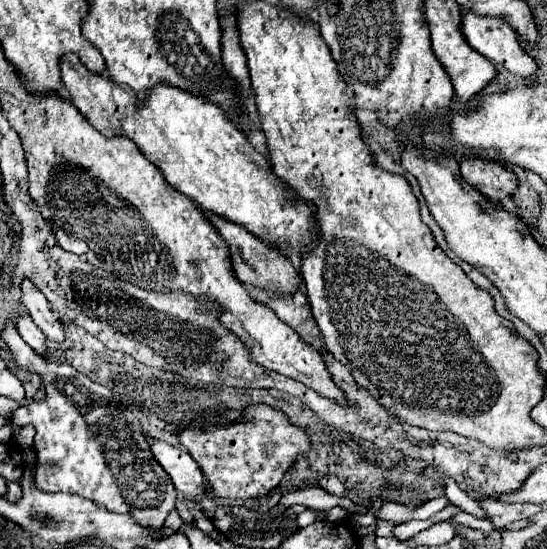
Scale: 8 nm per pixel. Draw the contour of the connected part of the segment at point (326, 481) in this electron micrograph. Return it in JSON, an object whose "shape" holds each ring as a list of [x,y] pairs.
{"shape":[[[325,475],[319,480],[319,487],[332,495],[343,497],[346,495],[346,489],[341,481],[334,475]]]}

